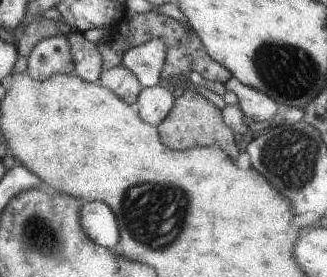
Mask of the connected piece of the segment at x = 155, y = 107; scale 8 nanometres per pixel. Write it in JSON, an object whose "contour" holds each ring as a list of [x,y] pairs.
{"contour":[[[151,86],[142,88],[133,106],[145,123],[156,126],[169,113],[173,100],[167,89]]]}

